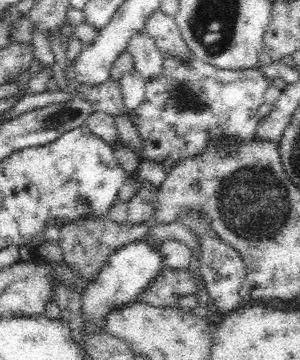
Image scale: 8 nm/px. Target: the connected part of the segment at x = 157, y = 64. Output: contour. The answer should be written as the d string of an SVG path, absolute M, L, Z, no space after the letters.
M145 31L131 36L126 52L129 52L134 60L134 69L146 81L160 75L164 59L163 53L159 51L154 39Z

